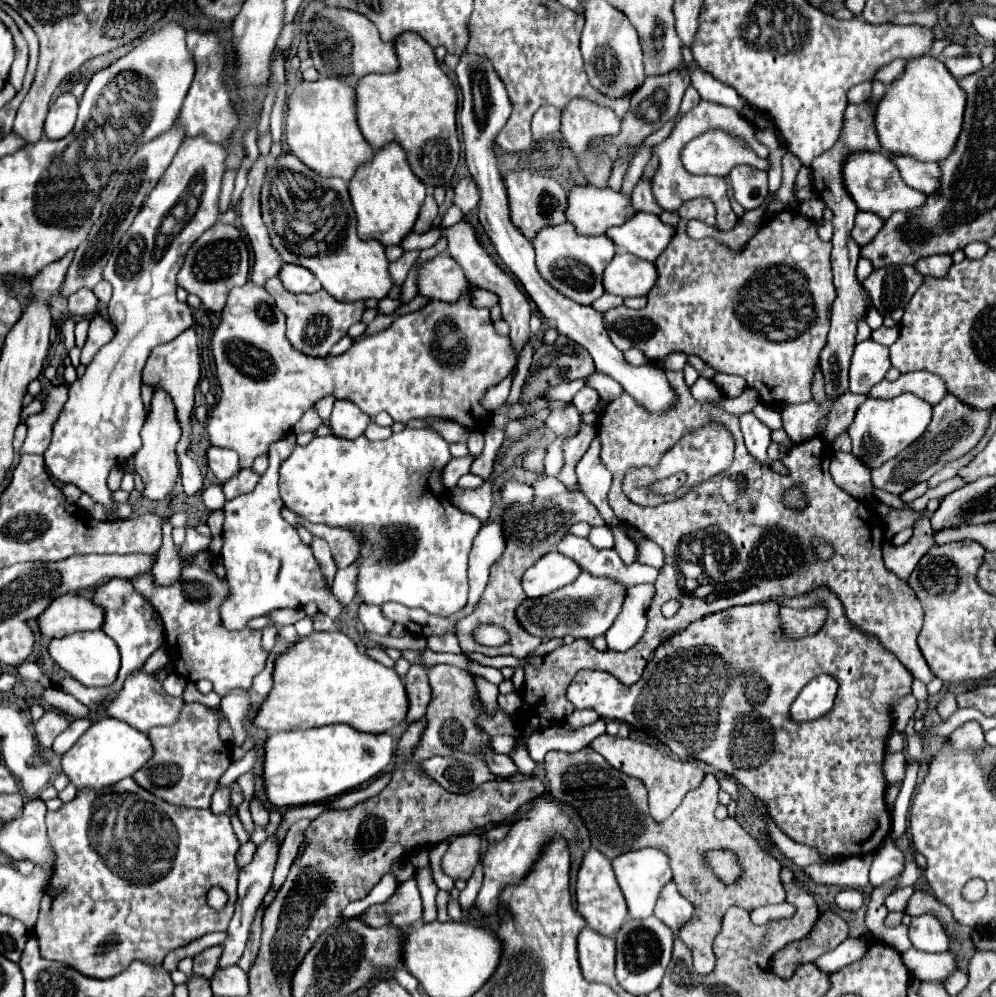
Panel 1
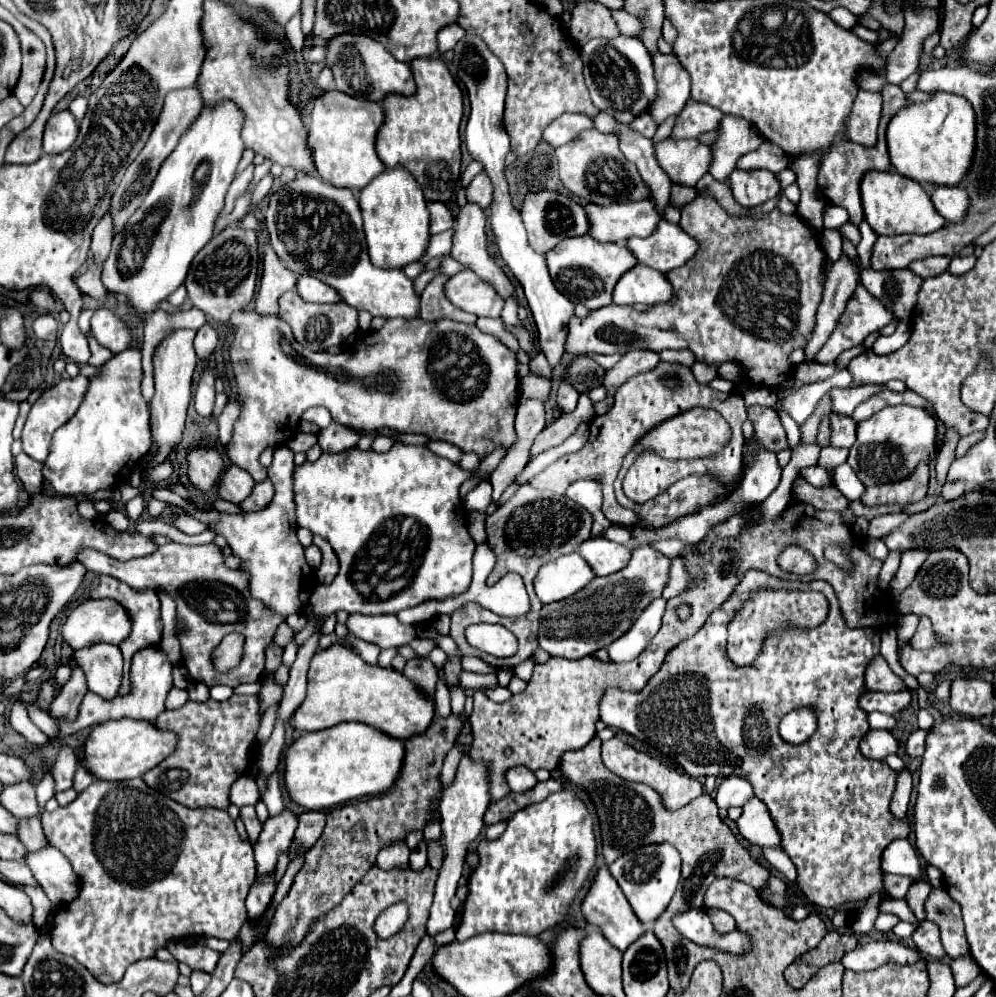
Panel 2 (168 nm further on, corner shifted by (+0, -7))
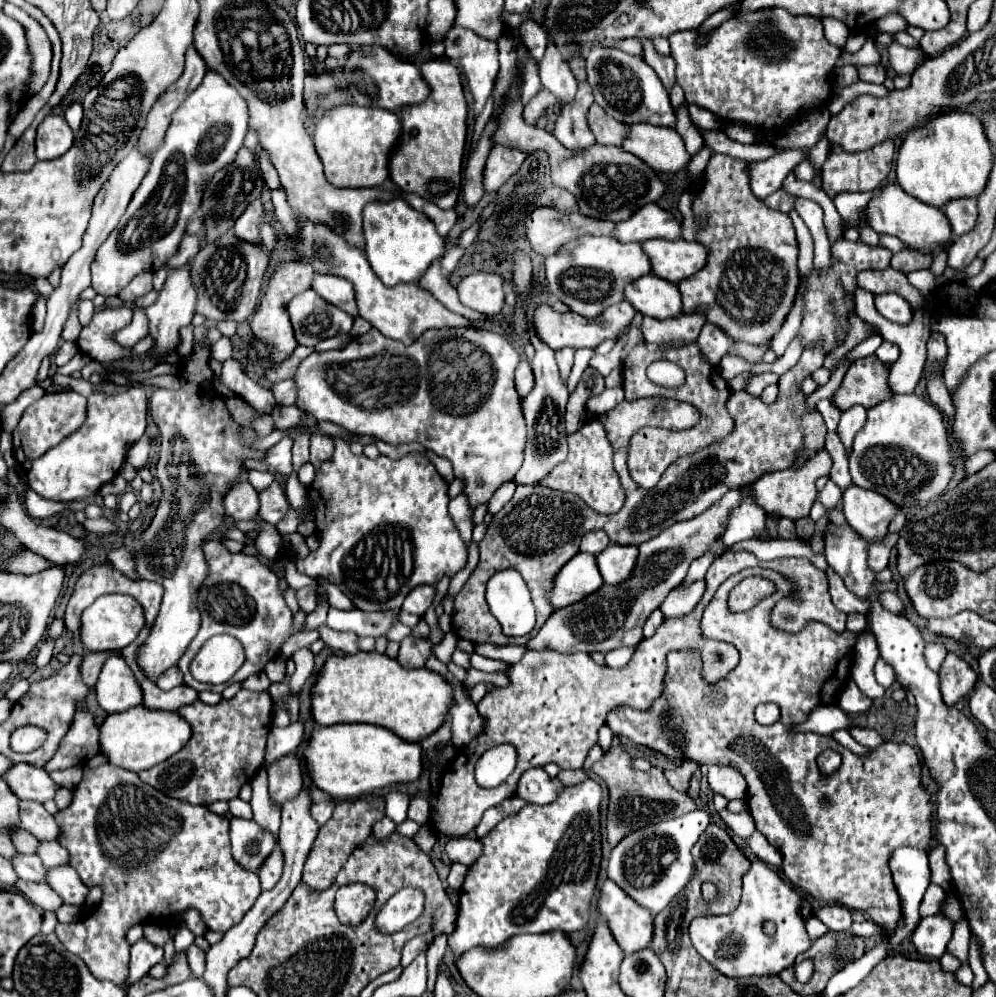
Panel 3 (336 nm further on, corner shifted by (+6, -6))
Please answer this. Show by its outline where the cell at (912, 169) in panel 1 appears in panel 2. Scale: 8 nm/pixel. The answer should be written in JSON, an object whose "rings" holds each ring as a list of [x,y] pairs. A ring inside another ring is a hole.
{"rings":[[[927,187],[935,209],[951,223],[961,221],[969,205],[969,197],[961,187]]]}

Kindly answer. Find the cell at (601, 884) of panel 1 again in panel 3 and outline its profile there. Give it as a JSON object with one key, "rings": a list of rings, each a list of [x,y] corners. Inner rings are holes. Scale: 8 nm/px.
{"rings":[[[605,880],[597,910],[601,918],[609,922],[609,928],[625,954],[635,954],[651,944],[653,914],[631,900],[613,880]]]}

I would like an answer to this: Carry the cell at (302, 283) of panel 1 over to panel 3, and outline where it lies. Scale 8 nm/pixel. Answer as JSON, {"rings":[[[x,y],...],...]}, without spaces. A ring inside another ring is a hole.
{"rings":[[[317,274],[317,278],[313,278],[313,286],[311,288],[319,296],[323,296],[327,302],[331,302],[333,306],[345,310],[351,316],[357,316],[355,294],[353,294],[353,288],[349,286],[349,282],[345,282],[345,278]]]}

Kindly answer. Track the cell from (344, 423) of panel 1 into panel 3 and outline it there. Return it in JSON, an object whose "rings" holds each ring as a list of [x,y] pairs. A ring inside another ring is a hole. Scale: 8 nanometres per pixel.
{"rings":[[[319,434],[311,436],[311,464],[315,466],[315,470],[327,462],[329,458],[333,458],[333,442],[331,438],[323,438]]]}

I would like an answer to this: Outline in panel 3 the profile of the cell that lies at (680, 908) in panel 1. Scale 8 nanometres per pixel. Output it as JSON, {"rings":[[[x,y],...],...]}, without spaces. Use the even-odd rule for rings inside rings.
{"rings":[[[753,862],[743,876],[743,896],[739,906],[731,914],[699,916],[691,922],[689,934],[695,950],[721,974],[731,978],[747,976],[773,976],[795,964],[797,954],[811,946],[811,938],[805,930],[805,922],[799,914],[803,896],[791,884],[787,884],[765,862]],[[763,922],[775,922],[777,932],[765,934]]]}

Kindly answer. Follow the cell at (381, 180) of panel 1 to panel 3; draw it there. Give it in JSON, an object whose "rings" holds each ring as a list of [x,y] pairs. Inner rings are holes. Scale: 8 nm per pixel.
{"rings":[[[395,198],[389,202],[371,202],[363,210],[363,228],[365,228],[365,254],[385,286],[397,284],[417,284],[427,268],[445,254],[445,238],[441,238],[433,222],[413,210],[405,200]]]}

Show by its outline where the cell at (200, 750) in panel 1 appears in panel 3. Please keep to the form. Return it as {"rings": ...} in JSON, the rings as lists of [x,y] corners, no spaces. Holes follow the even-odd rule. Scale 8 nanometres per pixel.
{"rings":[[[239,690],[235,698],[221,700],[215,706],[195,700],[177,710],[193,728],[193,736],[185,748],[167,758],[155,768],[139,772],[143,782],[161,790],[169,798],[191,804],[213,804],[217,800],[231,800],[239,796],[245,782],[259,772],[265,760],[265,744],[271,730],[273,700],[269,692]]]}

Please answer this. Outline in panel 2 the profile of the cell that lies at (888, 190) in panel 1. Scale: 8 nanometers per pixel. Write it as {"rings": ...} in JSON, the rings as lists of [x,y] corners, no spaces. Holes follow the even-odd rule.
{"rings":[[[867,171],[861,179],[861,201],[865,219],[877,235],[901,233],[933,233],[945,225],[945,219],[935,211],[925,189],[913,179],[905,179],[897,171]]]}

